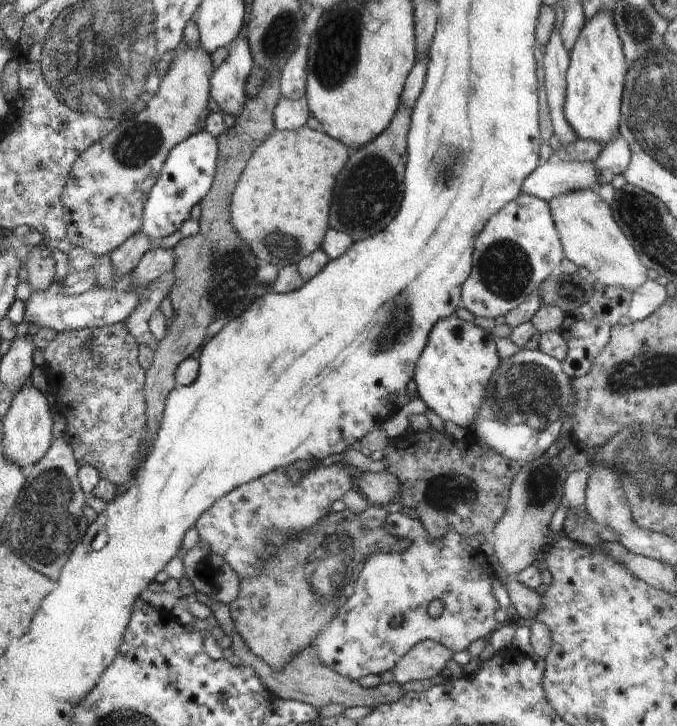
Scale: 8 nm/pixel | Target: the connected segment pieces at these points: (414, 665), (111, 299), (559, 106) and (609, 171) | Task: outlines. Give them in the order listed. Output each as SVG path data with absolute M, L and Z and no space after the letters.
M420 641L391 670L400 685L416 680L430 680L440 675L453 653L440 642Z
M98 285L92 287L88 292L74 296L64 296L62 293L44 290L33 292L28 300L24 302L24 321L29 324L37 324L40 328L50 328L54 332L80 331L85 328L100 327L124 323L125 320L136 310L140 302L140 293L136 291L104 290Z
M562 24L553 29L552 34L545 46L544 58L544 78L548 108L550 108L550 118L553 126L553 134L560 140L561 144L570 144L576 140L576 132L572 126L566 122L564 116L564 105L566 98L566 73L570 64L569 51L564 46L562 36L560 36Z
M618 135L616 140L603 147L600 156L593 162L596 172L600 174L596 185L610 184L618 174L623 174L630 162L630 156L630 148L622 135Z

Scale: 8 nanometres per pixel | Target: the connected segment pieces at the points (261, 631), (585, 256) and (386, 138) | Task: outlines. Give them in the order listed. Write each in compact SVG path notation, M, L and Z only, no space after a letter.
M369 504L362 514L352 514L345 509L342 512L329 512L322 520L318 520L308 532L300 532L290 540L281 537L284 546L273 561L264 562L262 570L254 578L242 578L236 600L229 605L229 613L235 630L252 651L270 668L282 670L292 656L304 652L304 648L312 646L314 638L330 624L329 620L344 608L346 597L342 596L343 587L352 579L356 579L364 566L366 556L374 552L402 552L408 546L408 540L394 538L384 530L384 520L389 514L387 506Z
M582 188L562 196L556 196L548 202L548 208L562 243L565 258L576 266L591 272L591 278L608 286L620 286L628 292L636 292L646 280L648 269L638 258L636 249L624 236L620 225L613 217L613 207L598 195L596 188Z
M400 104L388 128L362 148L351 148L348 162L336 177L337 191L330 203L329 226L351 236L353 241L369 238L384 230L400 210L408 160L407 134L413 108Z

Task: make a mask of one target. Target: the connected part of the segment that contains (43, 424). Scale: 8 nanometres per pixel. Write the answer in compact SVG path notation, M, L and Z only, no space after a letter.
M33 385L22 386L22 390L13 396L8 412L3 416L3 440L4 456L16 464L20 470L33 467L36 462L40 462L54 437L52 436L52 416L50 406L43 394Z

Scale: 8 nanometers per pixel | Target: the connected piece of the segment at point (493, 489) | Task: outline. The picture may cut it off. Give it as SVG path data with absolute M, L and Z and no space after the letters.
M433 427L426 432L419 432L408 428L404 434L391 438L388 446L383 450L383 460L373 461L353 447L348 448L348 452L343 452L345 463L350 467L357 468L357 472L362 471L386 471L393 474L399 480L400 503L405 503L414 508L424 526L428 536L442 538L450 530L459 532L461 535L474 539L478 533L488 534L494 532L496 522L504 516L510 492L512 480L516 478L516 473L522 468L506 460L504 456L493 450L482 450L476 442L476 434L467 431L467 435L460 439L448 436L448 434L438 432Z

